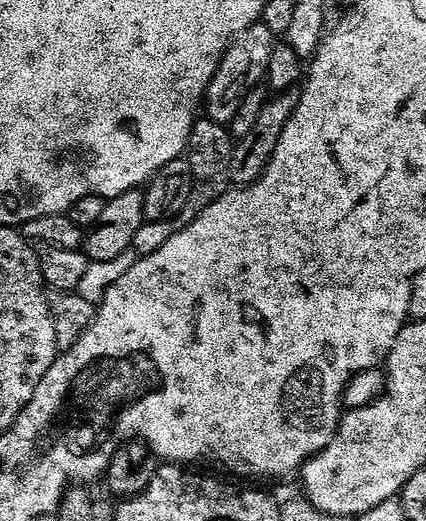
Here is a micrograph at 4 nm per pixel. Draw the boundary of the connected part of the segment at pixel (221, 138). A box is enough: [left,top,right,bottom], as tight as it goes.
[131,118,233,256]

